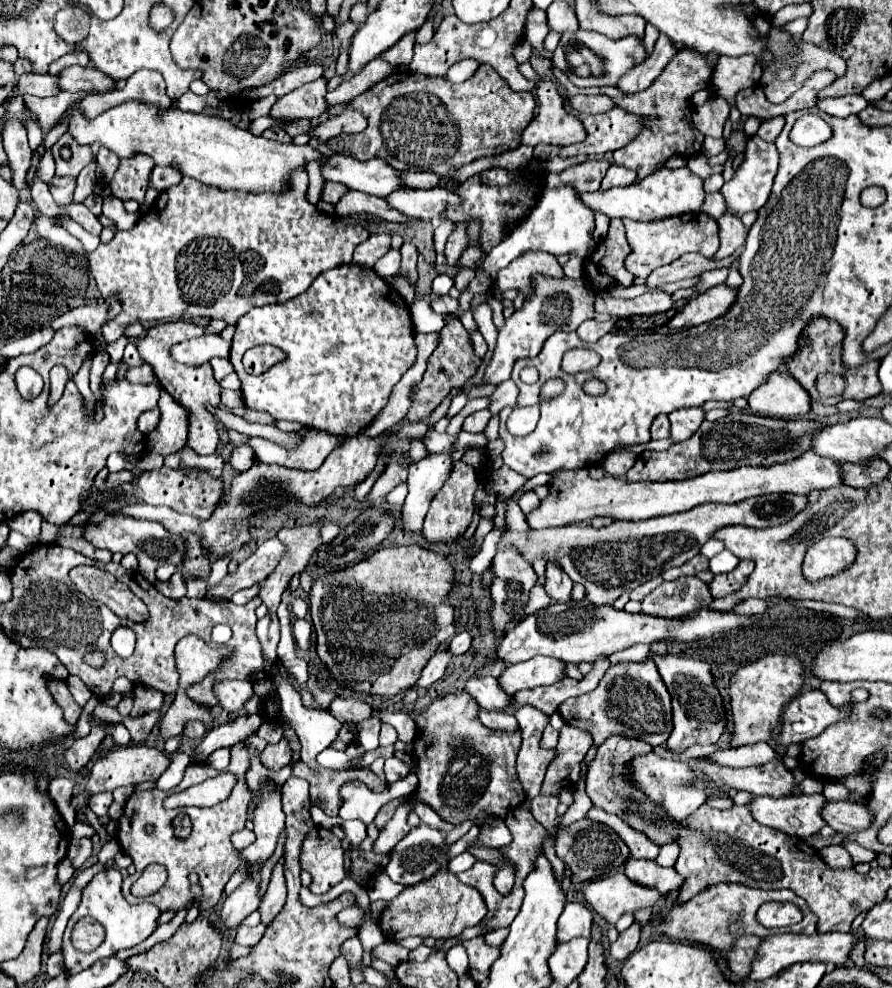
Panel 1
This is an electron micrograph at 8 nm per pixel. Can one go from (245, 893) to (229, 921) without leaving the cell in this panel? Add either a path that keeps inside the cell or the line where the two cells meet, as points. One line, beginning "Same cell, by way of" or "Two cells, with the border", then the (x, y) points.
Same cell, by way of (238, 907)

